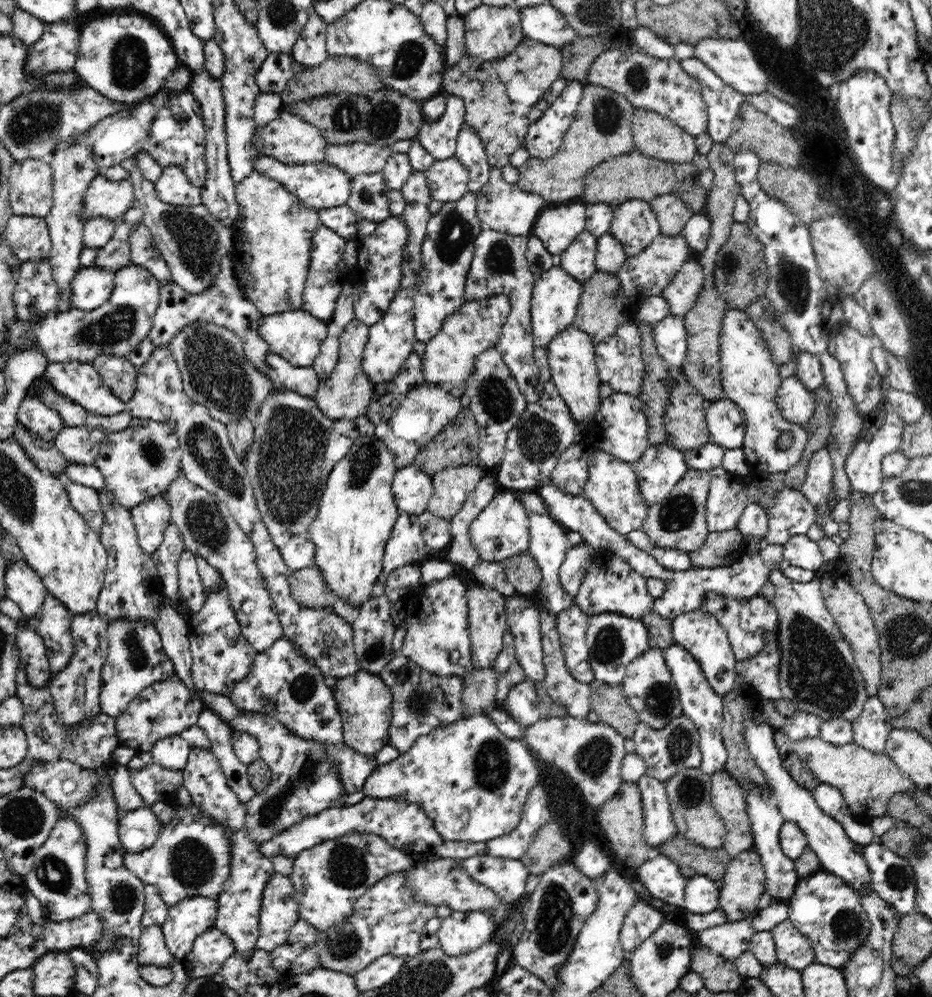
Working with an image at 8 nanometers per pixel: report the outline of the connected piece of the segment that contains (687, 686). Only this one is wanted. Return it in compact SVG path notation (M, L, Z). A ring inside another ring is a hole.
M672 645L664 651L665 663L671 672L672 680L677 686L681 709L699 730L699 747L701 750L700 769L710 776L724 772L727 761L722 732L723 698L710 686L698 661L683 646Z

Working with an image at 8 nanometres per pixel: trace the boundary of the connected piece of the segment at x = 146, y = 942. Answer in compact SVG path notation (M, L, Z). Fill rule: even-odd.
M154 925L142 931L137 947L138 968L154 965L156 967L168 967L169 970L176 969L176 963L179 959L168 950L161 926Z

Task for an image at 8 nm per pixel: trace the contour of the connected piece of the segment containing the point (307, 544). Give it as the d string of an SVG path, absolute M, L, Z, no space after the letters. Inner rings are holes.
M284 388L272 393L262 403L254 425L254 440L242 463L246 469L246 477L250 479L264 526L291 573L315 566L316 545L310 541L308 530L320 510L330 471L348 454L358 436L373 436L375 426L368 421L367 415L357 419L329 419L316 407L314 397L305 397Z

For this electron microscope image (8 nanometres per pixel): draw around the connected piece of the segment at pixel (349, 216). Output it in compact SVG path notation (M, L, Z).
M347 204L318 209L320 224L347 241L360 242L374 232L377 223L358 216Z

